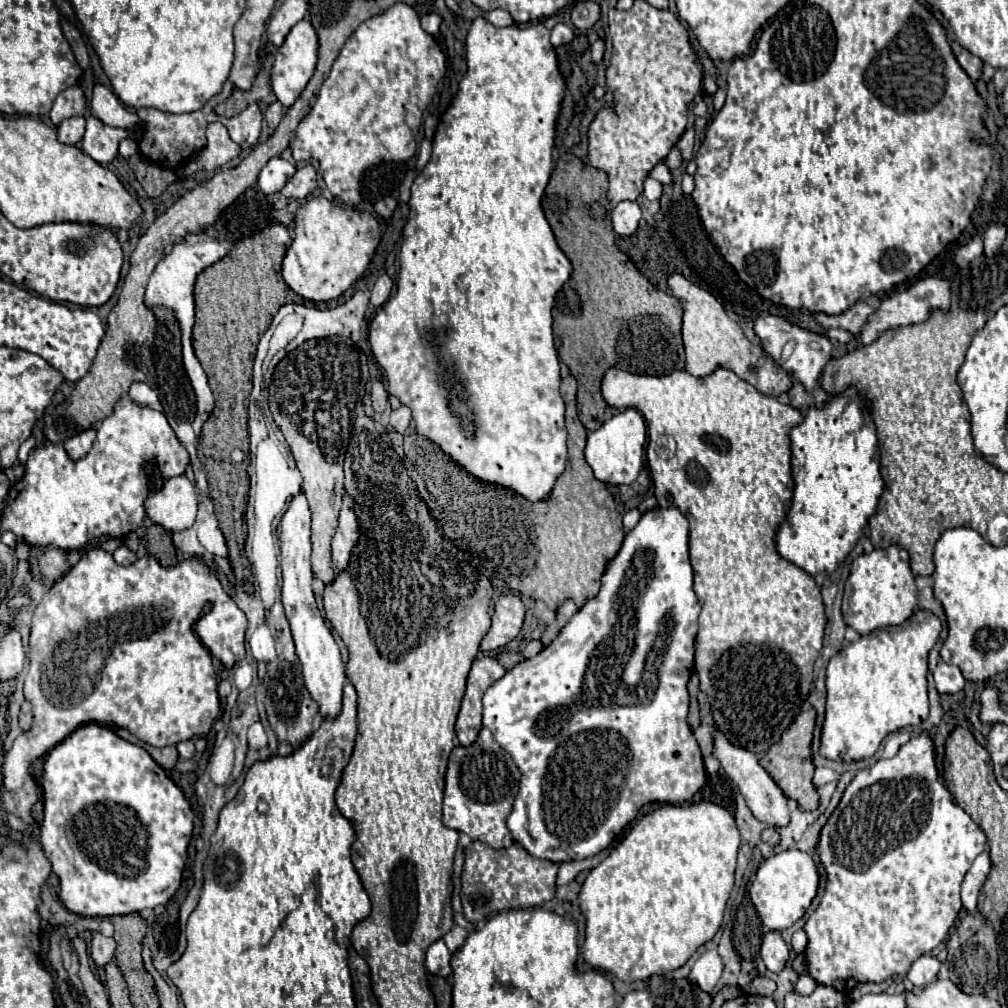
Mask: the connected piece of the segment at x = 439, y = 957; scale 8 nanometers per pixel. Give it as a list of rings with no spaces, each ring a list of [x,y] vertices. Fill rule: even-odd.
[[[436,941],[430,945],[428,953],[426,953],[426,967],[432,975],[440,975],[440,977],[450,977],[452,969],[450,969],[450,957],[452,953],[448,951],[448,947],[444,945],[444,941]]]

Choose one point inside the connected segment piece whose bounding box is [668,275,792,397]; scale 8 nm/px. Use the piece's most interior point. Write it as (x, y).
(711, 339)

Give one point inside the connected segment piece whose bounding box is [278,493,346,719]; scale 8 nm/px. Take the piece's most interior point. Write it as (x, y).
(324, 676)

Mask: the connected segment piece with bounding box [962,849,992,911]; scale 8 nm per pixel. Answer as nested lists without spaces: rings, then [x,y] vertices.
[[[986,849],[976,857],[976,861],[972,863],[972,867],[970,867],[970,871],[968,871],[968,875],[962,883],[962,903],[968,911],[976,909],[980,889],[986,883],[988,875],[990,875],[990,869],[992,869],[992,861],[990,861],[990,853]]]

